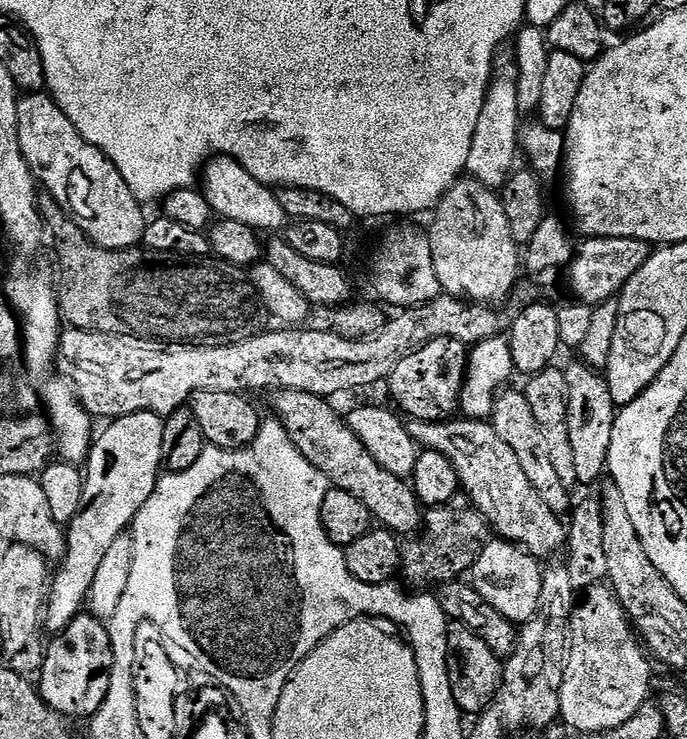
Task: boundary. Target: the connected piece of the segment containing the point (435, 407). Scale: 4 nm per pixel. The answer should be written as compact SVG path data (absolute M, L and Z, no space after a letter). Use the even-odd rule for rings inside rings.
M434 338L434 342L426 342L418 350L414 350L392 372L391 399L402 402L406 406L403 415L412 420L439 420L441 422L455 417L460 406L460 395L464 385L464 375L468 372L469 345L454 338ZM458 358L458 384L452 388L452 360L456 364ZM448 386L448 388L440 388Z

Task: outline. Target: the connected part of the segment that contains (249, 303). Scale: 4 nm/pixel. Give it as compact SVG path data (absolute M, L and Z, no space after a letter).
M41 191L36 197L36 204L40 207L40 216L44 220L51 247L52 244L56 247L56 260L60 263L58 280L62 287L58 295L65 325L87 332L105 332L111 336L142 336L145 340L202 346L237 344L265 331L266 313L245 269L227 264L219 258L185 258L165 252L151 252L143 246L103 248L92 243L92 239L50 193Z

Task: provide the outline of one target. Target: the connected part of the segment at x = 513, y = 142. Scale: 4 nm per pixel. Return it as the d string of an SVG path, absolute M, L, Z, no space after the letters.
M497 63L492 74L492 80L488 83L488 93L484 99L482 114L478 114L478 126L474 130L474 138L470 142L466 172L471 179L482 182L482 186L493 190L503 189L508 177L517 167L516 151L519 153L522 148L522 127L520 128L520 123L522 123L522 117L518 112L518 70L515 63Z

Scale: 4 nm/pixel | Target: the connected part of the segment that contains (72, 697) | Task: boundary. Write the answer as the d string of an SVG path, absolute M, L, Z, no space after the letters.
M91 614L76 616L66 626L64 632L57 632L51 637L52 645L44 656L44 665L40 668L40 680L38 679L38 691L40 697L52 707L55 712L65 718L72 716L85 716L91 718L97 710L106 702L110 690L111 667L114 666L114 651L111 650L111 638L108 633L109 625Z

